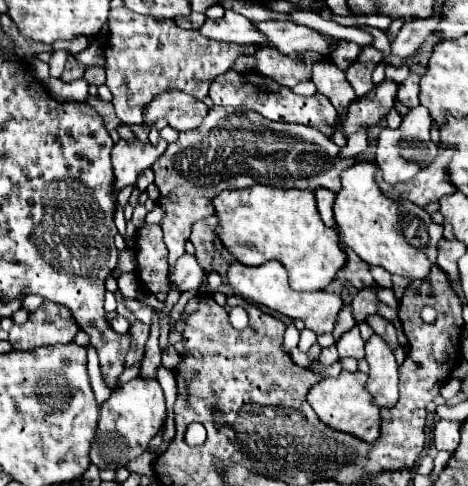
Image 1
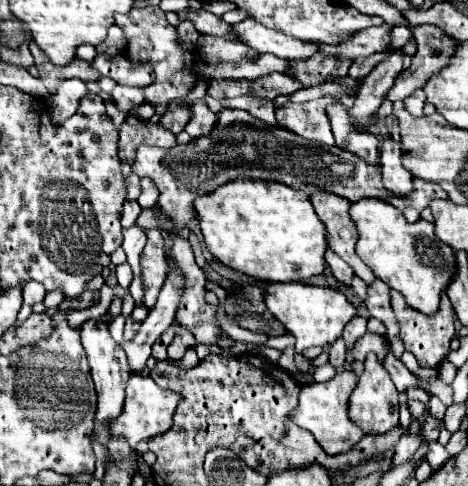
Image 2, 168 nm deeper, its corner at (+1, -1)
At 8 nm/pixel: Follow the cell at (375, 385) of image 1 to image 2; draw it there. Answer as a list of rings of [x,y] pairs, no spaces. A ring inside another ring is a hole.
[[[368,354],[366,362],[364,362],[364,374],[360,376],[358,386],[354,388],[354,392],[350,396],[348,414],[358,426],[362,426],[362,430],[366,434],[370,434],[370,432],[382,434],[398,424],[398,390],[392,382],[388,370],[384,368],[384,364],[378,360],[376,354]]]

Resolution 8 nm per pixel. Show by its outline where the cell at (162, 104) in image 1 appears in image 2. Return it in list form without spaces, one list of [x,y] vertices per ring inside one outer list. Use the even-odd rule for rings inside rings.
[[[192,104],[192,108],[190,108],[190,120],[188,120],[188,124],[184,126],[184,130],[192,136],[192,138],[196,138],[196,136],[200,136],[200,132],[204,132],[204,130],[208,130],[208,134],[210,134],[210,130],[212,130],[212,126],[216,124],[216,114],[212,114],[210,110],[208,110],[208,106],[204,106],[204,104]]]

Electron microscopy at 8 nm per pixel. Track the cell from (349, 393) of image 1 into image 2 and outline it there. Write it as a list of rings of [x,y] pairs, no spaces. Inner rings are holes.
[[[342,372],[342,374],[336,374],[334,378],[330,378],[328,382],[306,384],[300,392],[300,404],[292,412],[292,418],[300,428],[310,430],[314,434],[316,442],[324,448],[326,454],[334,456],[334,454],[348,452],[364,436],[362,430],[358,430],[358,426],[354,426],[354,422],[350,422],[350,418],[348,418],[348,400],[350,400],[350,394],[356,384],[358,384],[358,376],[354,372]]]

